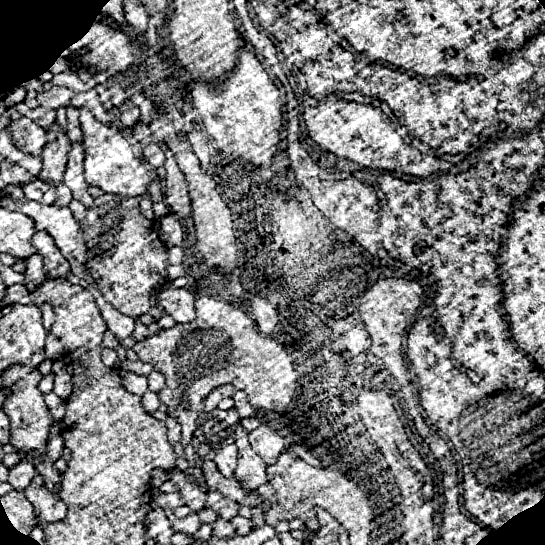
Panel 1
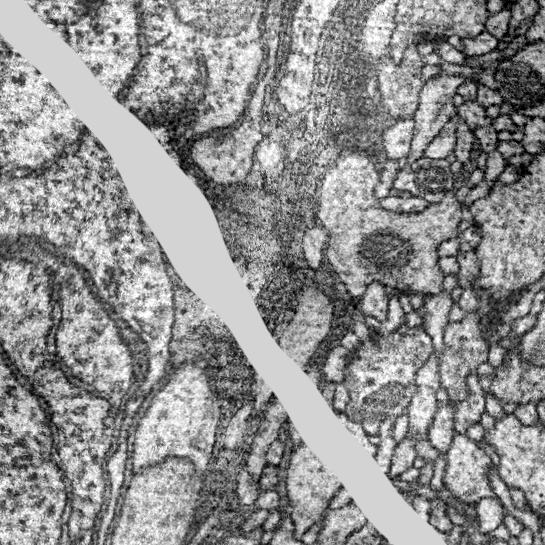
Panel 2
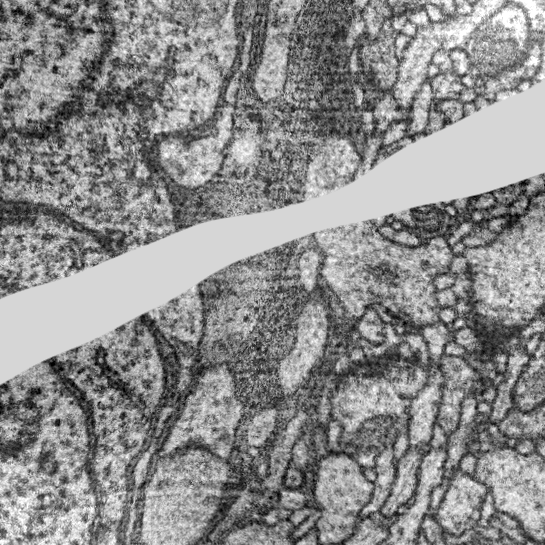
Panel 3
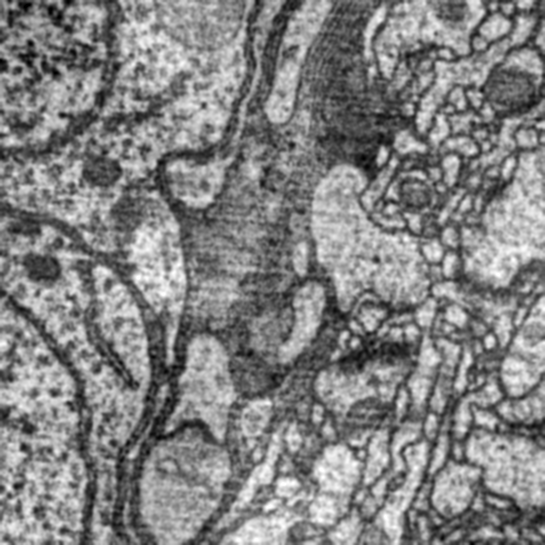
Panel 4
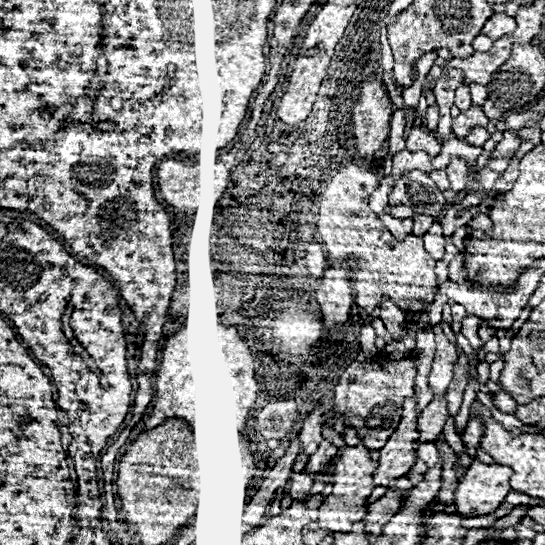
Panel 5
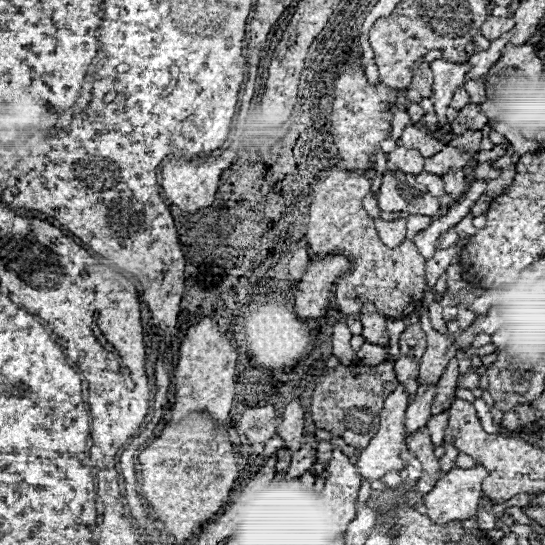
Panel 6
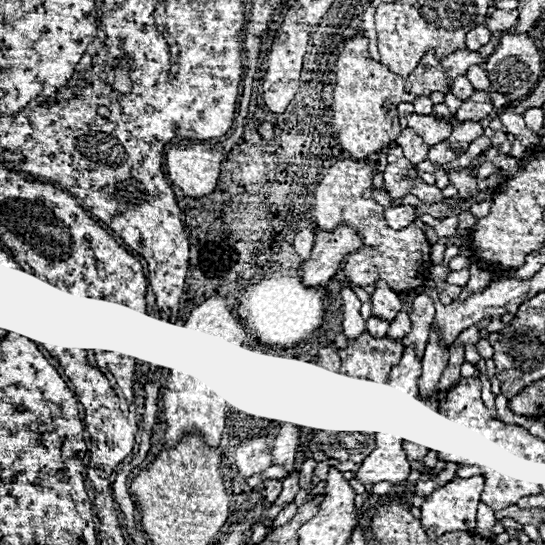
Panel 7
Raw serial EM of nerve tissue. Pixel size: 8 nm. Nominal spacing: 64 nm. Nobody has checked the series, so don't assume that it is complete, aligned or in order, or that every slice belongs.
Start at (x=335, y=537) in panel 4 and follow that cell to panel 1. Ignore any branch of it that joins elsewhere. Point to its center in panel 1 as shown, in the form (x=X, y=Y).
(x=54, y=157)

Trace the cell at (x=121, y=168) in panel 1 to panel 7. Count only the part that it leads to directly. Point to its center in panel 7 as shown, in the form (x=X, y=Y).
(x=325, y=536)

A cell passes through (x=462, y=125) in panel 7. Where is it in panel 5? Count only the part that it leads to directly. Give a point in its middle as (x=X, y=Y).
(x=479, y=136)

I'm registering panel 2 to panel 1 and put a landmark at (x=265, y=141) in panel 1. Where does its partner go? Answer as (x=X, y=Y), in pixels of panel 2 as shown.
(x=177, y=393)

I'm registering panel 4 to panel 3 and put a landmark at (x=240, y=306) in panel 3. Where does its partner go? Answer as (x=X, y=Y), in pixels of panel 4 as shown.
(x=230, y=282)

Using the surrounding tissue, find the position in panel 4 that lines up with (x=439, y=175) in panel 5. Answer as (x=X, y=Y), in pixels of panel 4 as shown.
(x=434, y=175)

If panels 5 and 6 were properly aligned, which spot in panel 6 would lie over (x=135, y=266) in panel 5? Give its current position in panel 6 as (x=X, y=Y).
(x=149, y=265)

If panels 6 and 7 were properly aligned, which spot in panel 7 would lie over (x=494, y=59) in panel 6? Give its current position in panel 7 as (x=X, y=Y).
(x=496, y=50)

